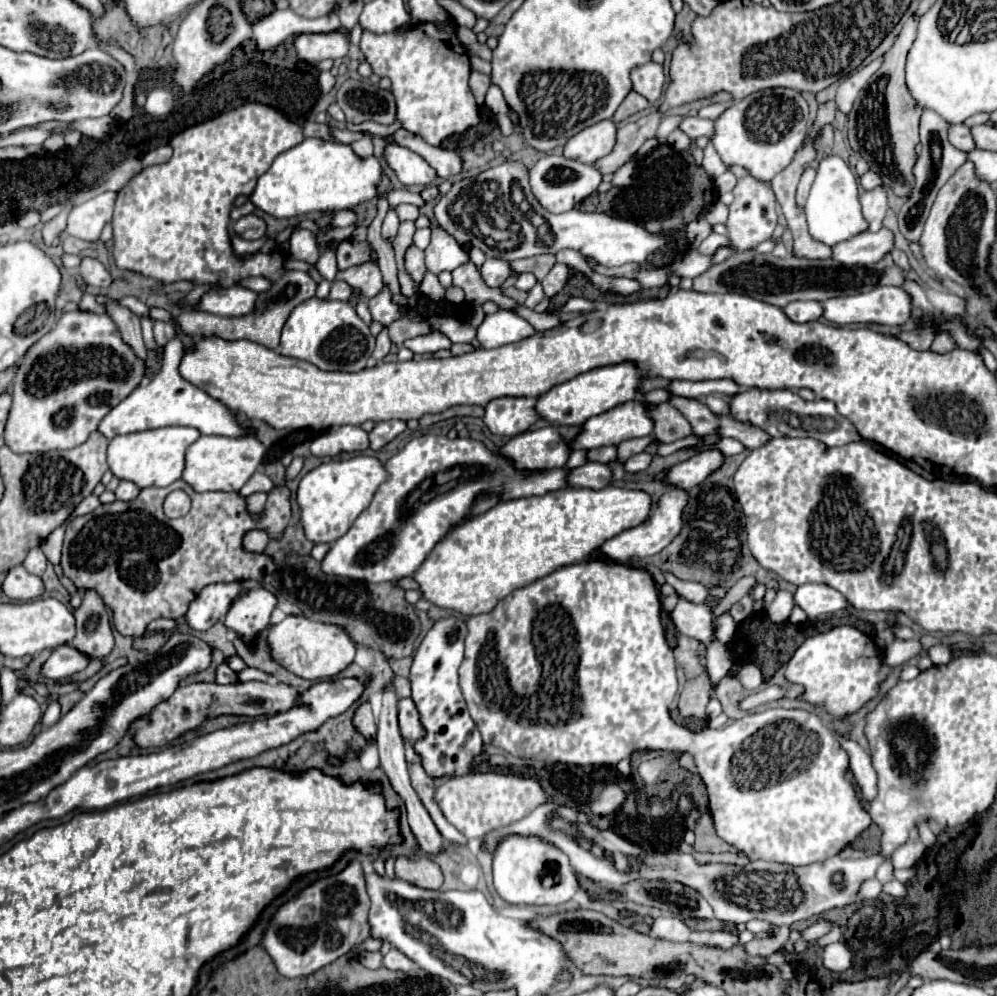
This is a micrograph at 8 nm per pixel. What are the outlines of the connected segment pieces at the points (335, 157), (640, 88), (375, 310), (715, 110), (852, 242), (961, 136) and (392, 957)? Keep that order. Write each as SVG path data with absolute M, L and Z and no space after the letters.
M306 138L274 160L270 170L260 176L250 200L276 218L294 218L308 212L338 212L376 198L380 182L382 164L376 156L360 158L350 144Z
M648 62L648 64L636 66L630 78L632 78L632 90L642 94L650 104L658 102L664 88L664 70L660 64Z
M386 288L378 296L374 296L374 298L368 300L368 310L372 314L372 320L378 322L378 324L382 324L382 326L388 326L396 318L402 316L402 310L396 304L392 304L390 292Z
M723 102L721 105L708 105L700 109L698 116L701 118L716 119L730 106L730 102Z
M888 228L880 232L862 232L834 246L832 258L842 264L876 264L894 250L894 234Z
M952 124L948 130L948 138L950 138L950 144L962 152L972 152L976 148L970 128L964 124Z
M392 948L388 954L384 954L382 964L388 970L402 970L402 972L408 972L414 966L414 962L410 958L406 958L402 952L398 952L396 948Z

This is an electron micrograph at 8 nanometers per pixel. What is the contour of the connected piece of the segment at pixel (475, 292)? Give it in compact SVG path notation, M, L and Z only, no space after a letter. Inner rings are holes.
M474 262L462 264L452 272L452 284L462 288L466 292L466 302L476 306L476 304L484 304L486 300L494 300L496 304L500 304L502 310L512 310L516 306L514 300L506 298L500 294L498 288L488 288L480 276L480 272L476 270Z

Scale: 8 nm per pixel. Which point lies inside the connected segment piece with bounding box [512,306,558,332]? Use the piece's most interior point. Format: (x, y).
(542, 322)

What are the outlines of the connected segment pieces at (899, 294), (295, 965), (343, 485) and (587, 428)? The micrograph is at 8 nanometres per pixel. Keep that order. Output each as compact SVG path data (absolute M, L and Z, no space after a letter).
M882 286L874 288L874 292L858 294L858 296L844 296L844 298L830 298L822 302L824 318L838 324L884 324L884 326L900 326L904 320L910 318L910 296L896 286Z
M352 858L342 872L312 880L308 890L300 890L292 900L276 908L274 918L262 934L262 948L270 954L282 976L308 976L370 936L368 908L370 898L366 894L362 864L358 858Z
M354 456L348 460L330 460L322 462L314 470L310 470L298 484L296 502L300 506L300 524L304 534L314 544L342 538L350 524L358 518L362 510L368 508L378 486L388 478L380 460L372 456Z
M630 400L630 404L618 404L618 408L590 418L572 442L572 450L620 444L630 438L648 436L652 430L654 420L648 416L648 406L638 400Z

